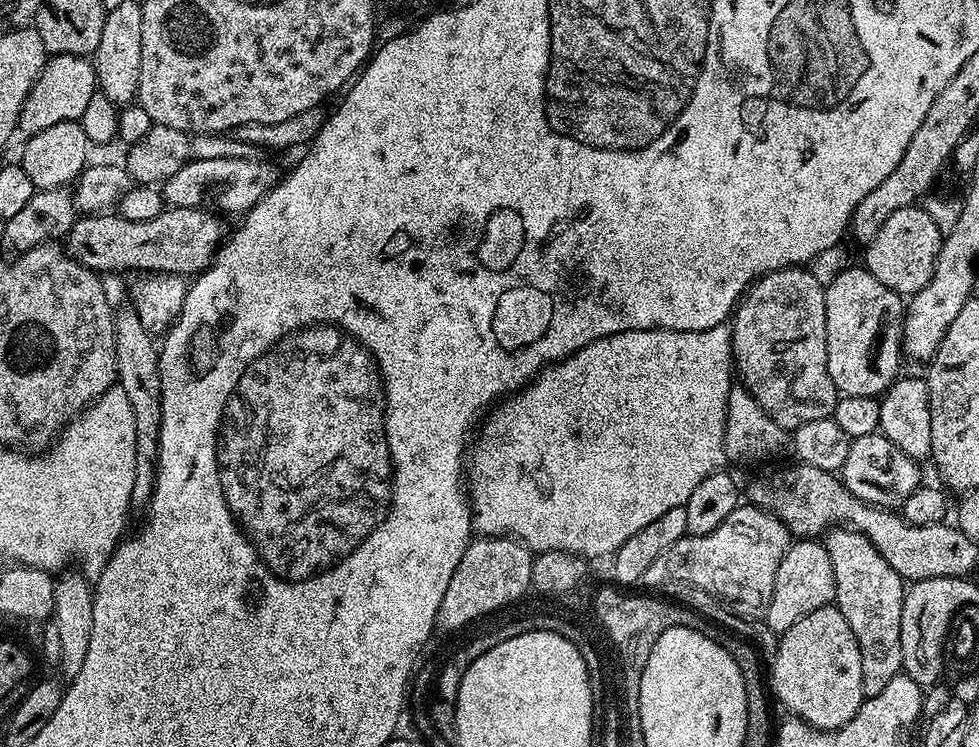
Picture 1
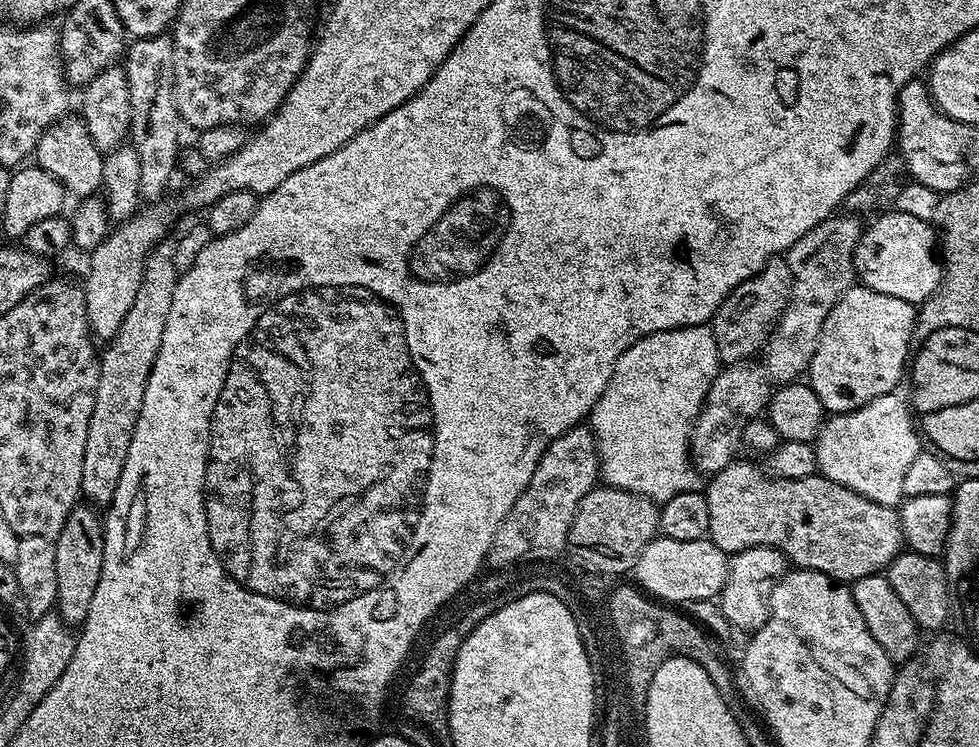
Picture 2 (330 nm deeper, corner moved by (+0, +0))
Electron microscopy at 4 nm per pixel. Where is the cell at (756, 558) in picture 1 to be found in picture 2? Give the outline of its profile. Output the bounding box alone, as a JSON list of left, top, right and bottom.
[634,536,729,606]

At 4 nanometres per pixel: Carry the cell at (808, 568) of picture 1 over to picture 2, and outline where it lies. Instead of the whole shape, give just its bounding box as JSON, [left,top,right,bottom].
[718,546,790,634]

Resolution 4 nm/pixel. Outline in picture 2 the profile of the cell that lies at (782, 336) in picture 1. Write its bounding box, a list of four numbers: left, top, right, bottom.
[710,258,792,365]

